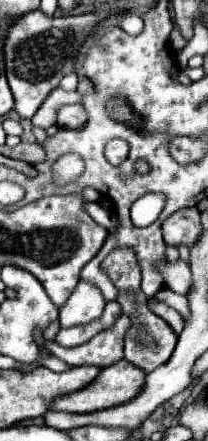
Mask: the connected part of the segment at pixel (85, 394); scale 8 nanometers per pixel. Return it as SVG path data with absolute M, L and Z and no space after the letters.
M120 359L118 363L102 369L100 375L86 389L80 389L78 393L70 393L66 397L58 397L58 401L52 405L52 409L54 411L72 411L72 413L92 413L92 411L110 409L110 407L132 401L142 391L144 383L146 383L146 371L142 371L140 367L136 367L134 363L130 363L126 359Z

